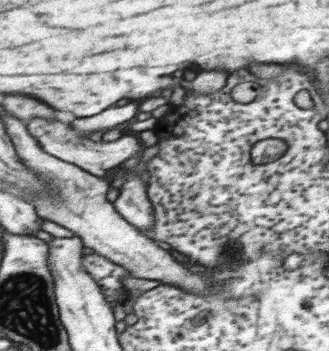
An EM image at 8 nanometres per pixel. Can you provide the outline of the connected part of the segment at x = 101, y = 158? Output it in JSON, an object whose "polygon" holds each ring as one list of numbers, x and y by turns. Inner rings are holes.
{"polygon":[[36,119,36,121,30,121,30,125,27,125,29,133,37,139,39,145,43,147,48,154,58,157,60,160,71,162,73,165,78,165,81,169,87,170,89,173,95,174,97,177,103,178,106,173,114,167,119,167,124,161,130,159,130,157,136,157,142,151,142,143,128,135,128,137,122,137,118,141,92,141,88,137,80,137,70,125,66,123,50,123,50,121,44,121,44,119]]}

